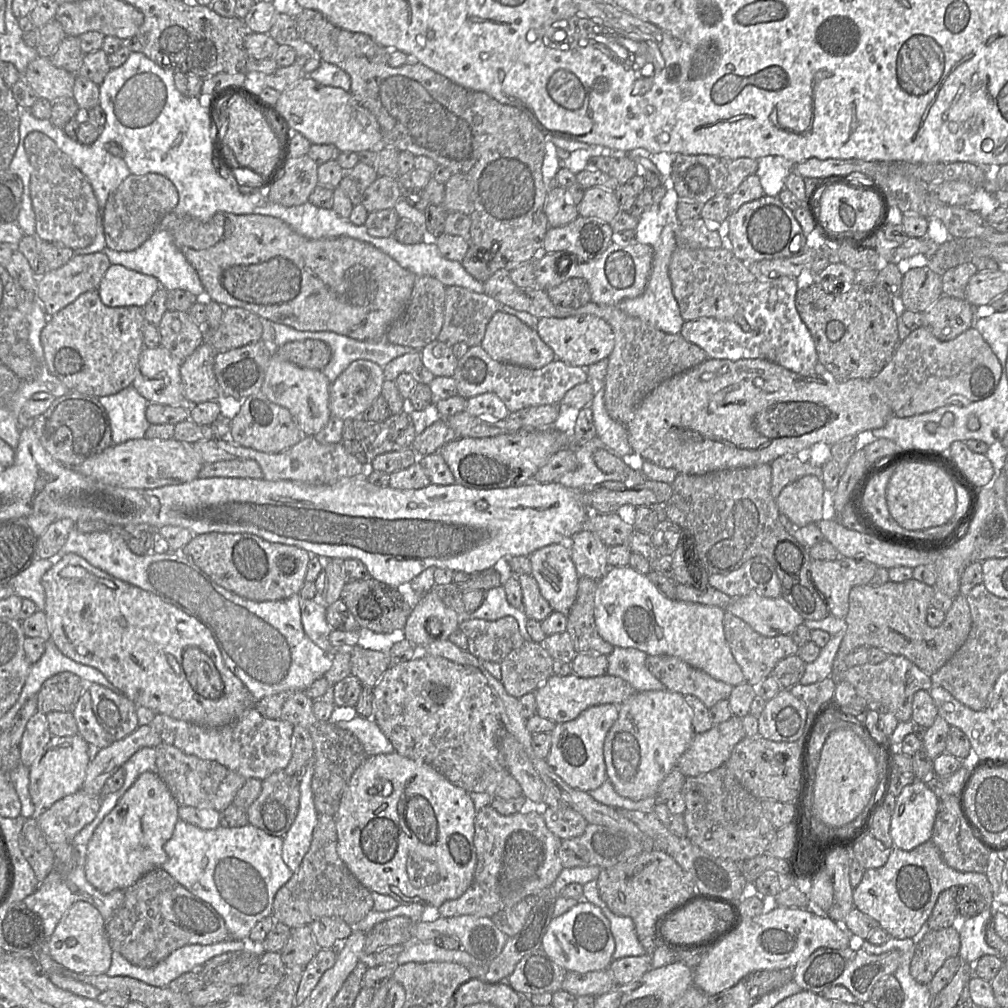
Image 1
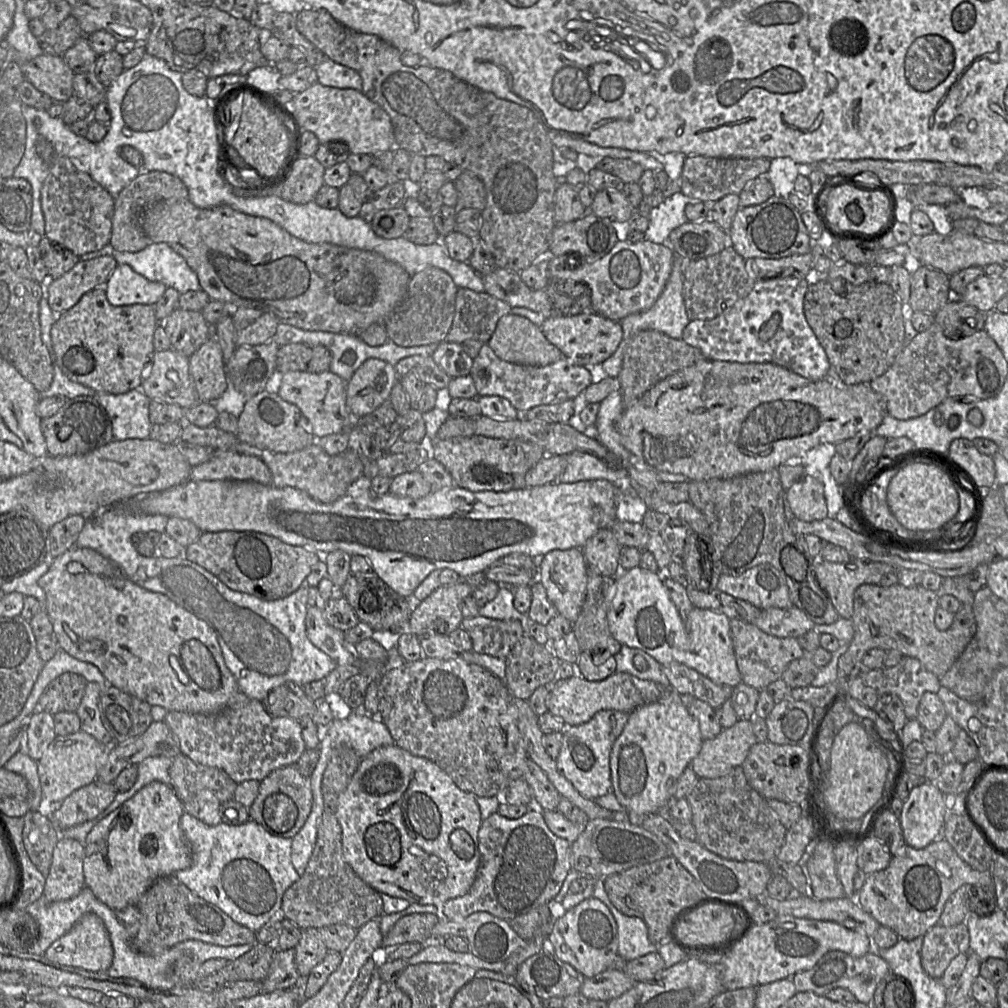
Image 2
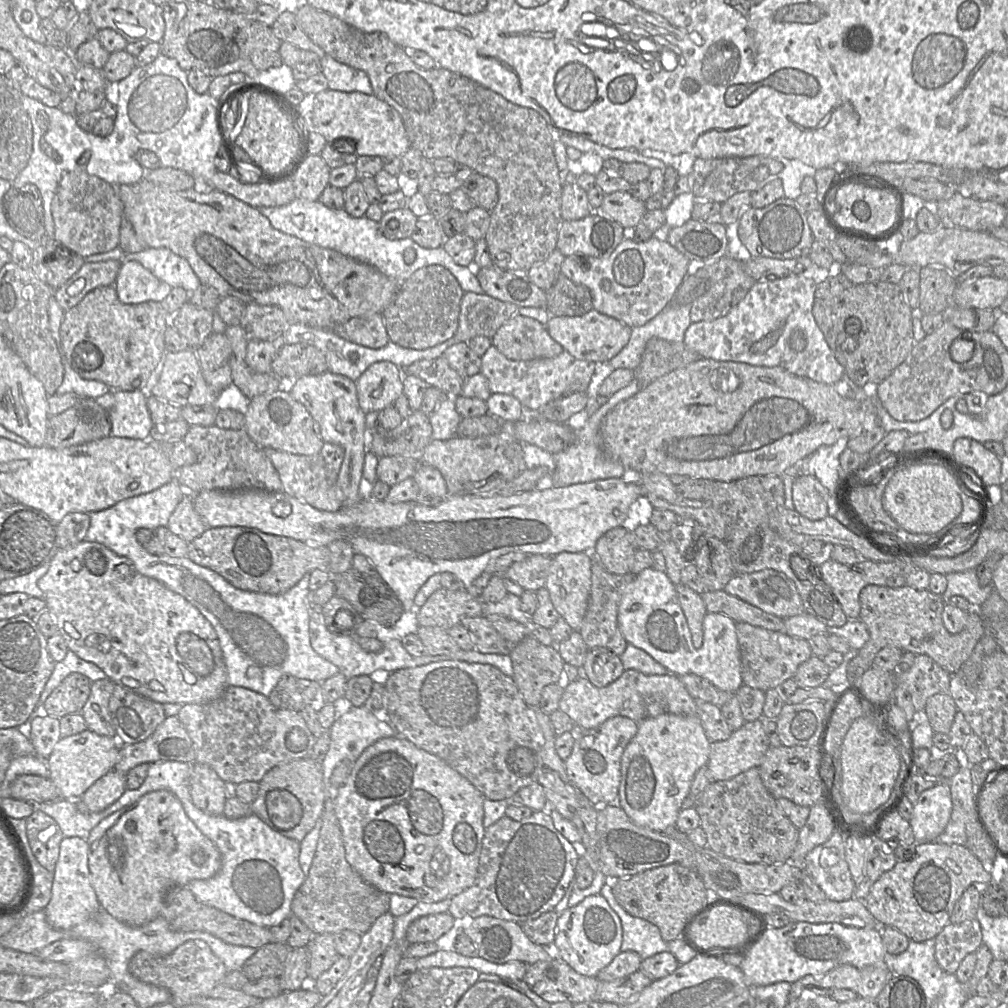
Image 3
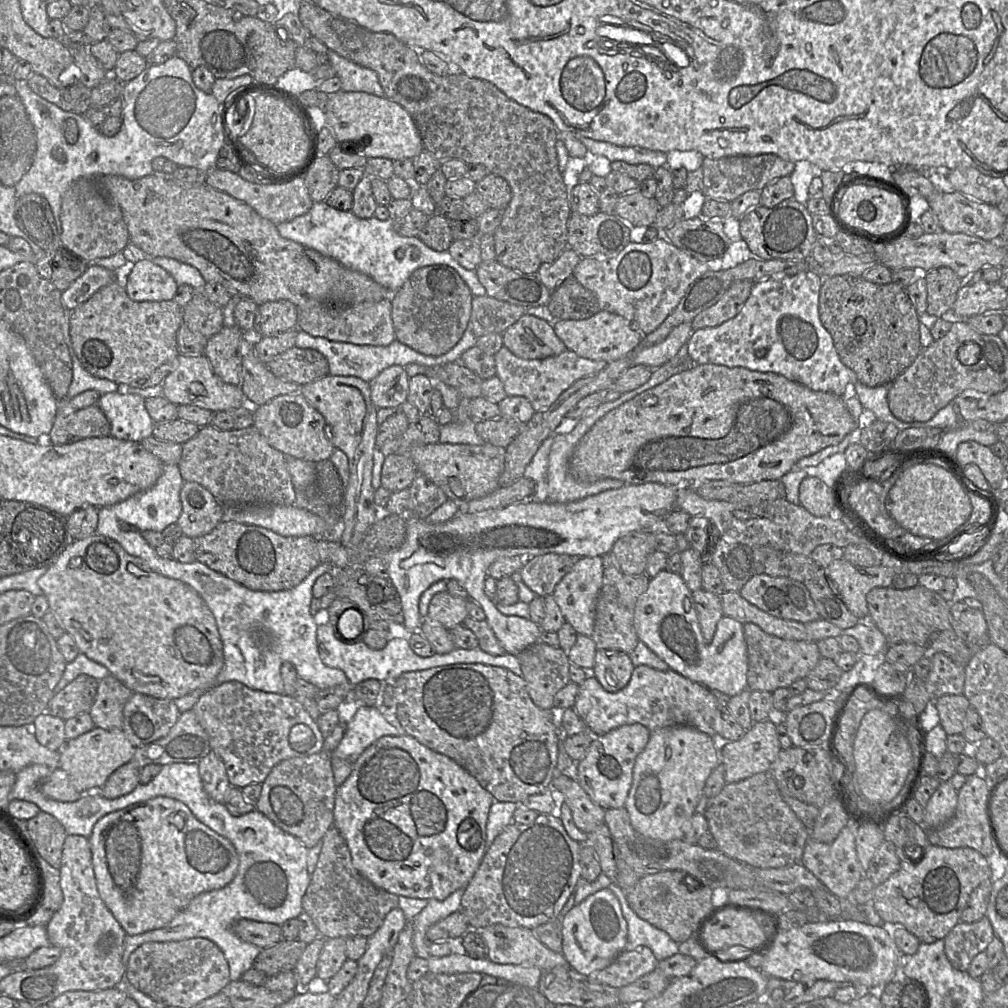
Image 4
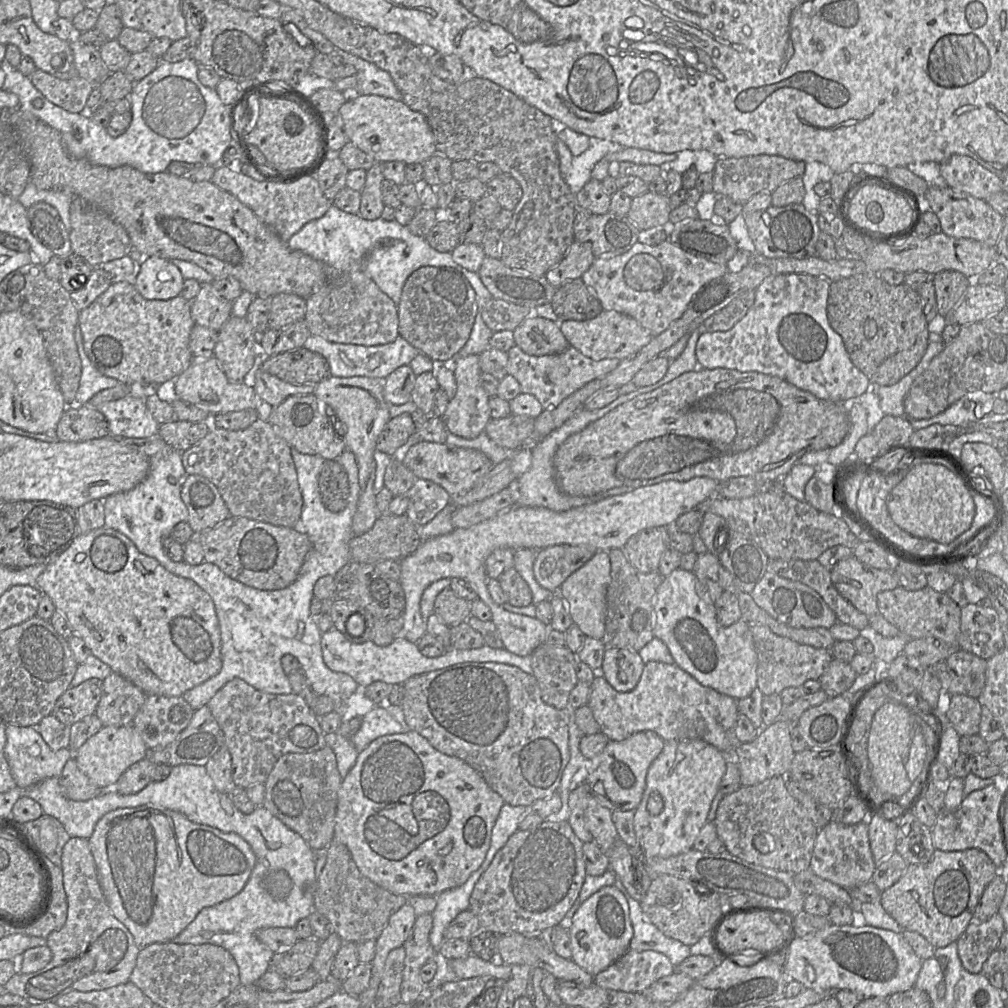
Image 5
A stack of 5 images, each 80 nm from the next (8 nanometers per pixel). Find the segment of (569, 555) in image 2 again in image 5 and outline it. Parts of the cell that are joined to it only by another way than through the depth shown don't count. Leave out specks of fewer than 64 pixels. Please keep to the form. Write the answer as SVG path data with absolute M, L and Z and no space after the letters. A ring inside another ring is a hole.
M608 552L597 553L581 568L571 574L554 592L563 599L576 626L587 636L601 640L605 632L606 592L611 581L611 563Z

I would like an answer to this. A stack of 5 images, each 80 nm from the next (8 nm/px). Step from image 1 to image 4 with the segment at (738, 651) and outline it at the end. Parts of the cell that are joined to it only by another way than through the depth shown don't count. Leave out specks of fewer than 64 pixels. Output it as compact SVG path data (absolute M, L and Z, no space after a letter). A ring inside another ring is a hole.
M753 623L743 624L743 630L748 654L747 685L751 691L772 693L778 688L788 688L796 680L805 679L821 658L819 649L814 641L782 639L766 633Z

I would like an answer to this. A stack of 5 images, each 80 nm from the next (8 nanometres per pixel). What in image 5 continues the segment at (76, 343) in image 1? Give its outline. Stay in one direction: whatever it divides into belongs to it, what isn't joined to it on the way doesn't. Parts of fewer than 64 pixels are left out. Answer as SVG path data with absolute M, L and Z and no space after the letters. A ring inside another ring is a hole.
M129 281L113 282L90 306L80 311L78 320L84 349L93 365L105 376L125 385L174 381L195 361L189 348L190 333L195 325L190 301L180 295L168 300L148 300Z

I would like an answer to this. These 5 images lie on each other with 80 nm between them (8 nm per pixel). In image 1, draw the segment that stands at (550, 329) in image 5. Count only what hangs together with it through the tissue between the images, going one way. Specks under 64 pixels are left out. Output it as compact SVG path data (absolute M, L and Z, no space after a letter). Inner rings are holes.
M501 311L496 312L489 321L480 346L498 362L530 369L540 369L556 359L553 350L539 337L535 329L516 316Z

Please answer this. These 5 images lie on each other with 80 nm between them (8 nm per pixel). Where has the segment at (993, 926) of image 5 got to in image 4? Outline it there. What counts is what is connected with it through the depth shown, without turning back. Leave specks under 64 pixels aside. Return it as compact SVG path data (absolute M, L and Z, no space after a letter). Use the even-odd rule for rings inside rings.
M986 917L974 923L959 922L943 939L945 955L955 969L967 971L973 958L985 952L995 937Z

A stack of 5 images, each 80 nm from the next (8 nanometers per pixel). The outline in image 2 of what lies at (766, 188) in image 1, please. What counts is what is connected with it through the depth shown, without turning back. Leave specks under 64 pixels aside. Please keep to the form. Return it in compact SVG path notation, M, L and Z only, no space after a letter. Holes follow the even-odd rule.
M778 157L770 160L770 168L765 173L774 188L774 196L788 199L794 191L794 182L798 175L809 178L813 165L798 164L791 158Z

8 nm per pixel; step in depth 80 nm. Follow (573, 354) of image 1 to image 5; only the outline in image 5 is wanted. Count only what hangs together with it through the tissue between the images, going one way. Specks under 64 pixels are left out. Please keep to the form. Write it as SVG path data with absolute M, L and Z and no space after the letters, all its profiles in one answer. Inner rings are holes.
M603 310L598 316L587 321L562 321L559 327L571 347L595 361L626 359L639 352L653 338L636 319L617 311Z

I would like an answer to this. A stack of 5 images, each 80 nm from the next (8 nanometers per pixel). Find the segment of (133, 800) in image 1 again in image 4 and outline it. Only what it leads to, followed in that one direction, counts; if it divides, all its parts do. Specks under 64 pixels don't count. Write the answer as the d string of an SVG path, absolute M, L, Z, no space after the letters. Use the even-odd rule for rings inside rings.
M165 796L104 815L95 823L88 842L100 898L128 935L164 927L200 893L229 884L239 865L238 853L227 838L197 820L184 803Z

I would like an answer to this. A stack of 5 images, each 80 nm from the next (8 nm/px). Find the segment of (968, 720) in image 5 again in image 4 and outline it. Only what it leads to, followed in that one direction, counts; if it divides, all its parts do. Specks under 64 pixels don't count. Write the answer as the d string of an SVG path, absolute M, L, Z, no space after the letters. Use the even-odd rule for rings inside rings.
M947 694L937 698L934 705L946 734L961 734L966 712L971 708L969 701L963 695Z

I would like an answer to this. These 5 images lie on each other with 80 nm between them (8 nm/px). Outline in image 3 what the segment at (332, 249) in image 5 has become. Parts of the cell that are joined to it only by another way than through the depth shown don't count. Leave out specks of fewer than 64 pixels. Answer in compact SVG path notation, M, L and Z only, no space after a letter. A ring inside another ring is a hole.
M295 198L286 205L258 209L277 230L308 243L333 249L346 256L365 262L394 280L399 287L418 270L418 249L426 251L443 250L444 253L447 253L443 246L424 248L414 245L410 237L398 240L387 239L380 233L378 222L366 216L352 217L344 209L331 209L318 200L308 201ZM409 248L415 251L416 258L412 263L407 264L403 253Z

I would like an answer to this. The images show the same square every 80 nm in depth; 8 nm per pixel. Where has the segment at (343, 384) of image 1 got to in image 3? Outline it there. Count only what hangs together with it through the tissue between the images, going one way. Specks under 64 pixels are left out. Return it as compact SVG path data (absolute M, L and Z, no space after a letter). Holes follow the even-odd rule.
M381 361L369 366L355 381L357 397L363 412L381 411L393 406L403 393L404 372L391 362Z

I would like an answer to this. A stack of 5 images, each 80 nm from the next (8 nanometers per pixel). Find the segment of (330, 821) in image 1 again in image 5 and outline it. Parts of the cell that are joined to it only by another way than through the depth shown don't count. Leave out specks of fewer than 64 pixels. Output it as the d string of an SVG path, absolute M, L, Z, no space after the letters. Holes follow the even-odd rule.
M333 839L326 848L326 861L316 878L313 911L324 915L333 933L342 941L361 943L376 940L389 918L406 903L406 896L392 893L365 877L357 868L348 848Z

